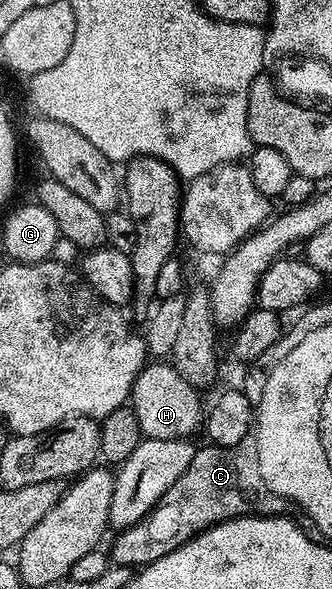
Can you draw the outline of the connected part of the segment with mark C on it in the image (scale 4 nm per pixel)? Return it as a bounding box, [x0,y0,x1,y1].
[109,434,290,570]

